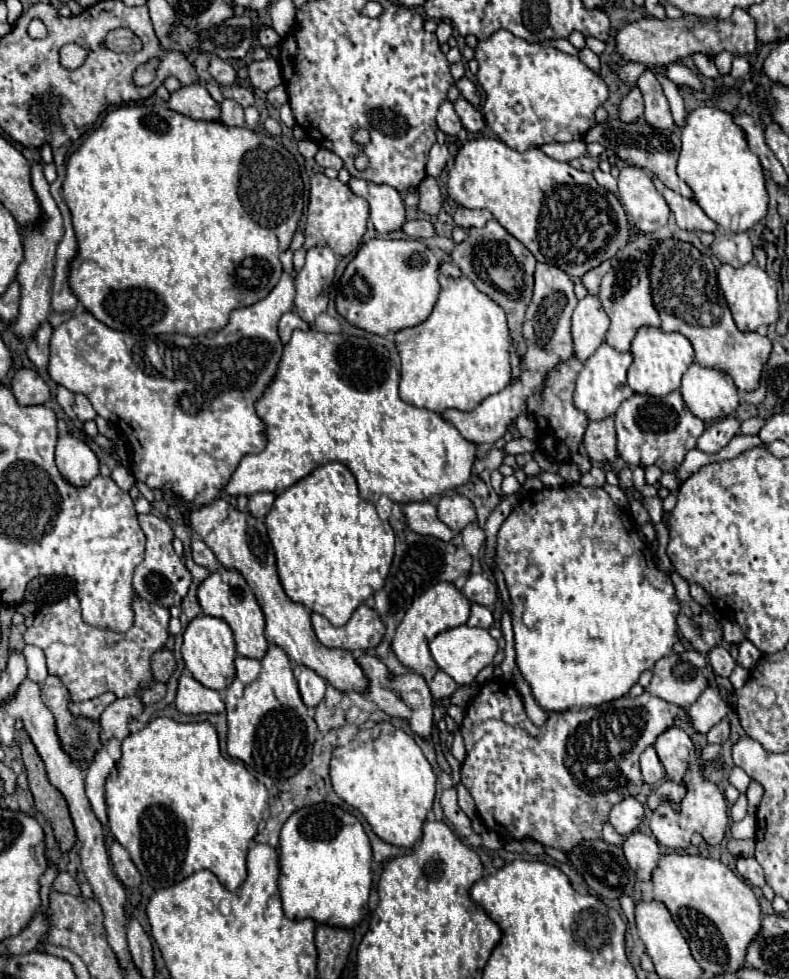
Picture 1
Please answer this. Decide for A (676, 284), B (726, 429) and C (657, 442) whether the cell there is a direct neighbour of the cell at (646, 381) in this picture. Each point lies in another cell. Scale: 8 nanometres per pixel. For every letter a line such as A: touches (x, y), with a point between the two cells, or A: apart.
A: touches (683, 336)
B: apart
C: touches (655, 396)

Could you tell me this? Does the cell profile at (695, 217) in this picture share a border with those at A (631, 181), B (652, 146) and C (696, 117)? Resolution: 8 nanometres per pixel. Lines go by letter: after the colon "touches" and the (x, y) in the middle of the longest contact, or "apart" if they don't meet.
A: touches (659, 192)
B: touches (669, 187)
C: touches (707, 215)

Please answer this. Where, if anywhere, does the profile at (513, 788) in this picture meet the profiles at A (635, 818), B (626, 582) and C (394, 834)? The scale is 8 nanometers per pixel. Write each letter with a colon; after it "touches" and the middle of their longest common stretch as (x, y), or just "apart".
A: touches (618, 802)
B: touches (587, 707)
C: apart

